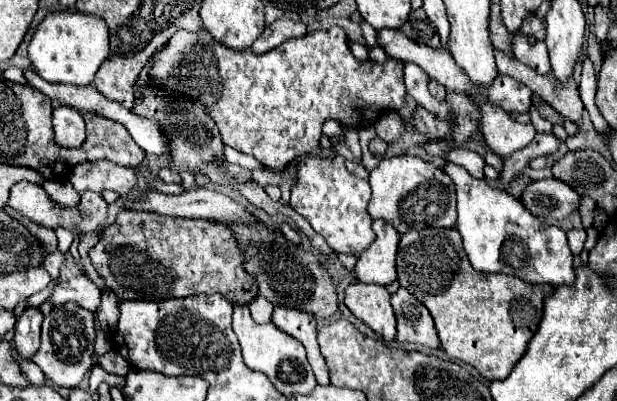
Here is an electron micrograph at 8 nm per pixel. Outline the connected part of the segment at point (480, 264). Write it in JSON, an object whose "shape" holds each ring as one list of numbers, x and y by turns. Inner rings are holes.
{"shape":[[448,163,446,173,452,177,458,195,456,229,462,235,464,251,472,267,480,273,516,275,536,285,574,285,576,273,566,233,556,225,544,225,524,205,506,191,490,187,484,179,472,177,464,167]]}

